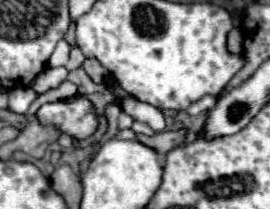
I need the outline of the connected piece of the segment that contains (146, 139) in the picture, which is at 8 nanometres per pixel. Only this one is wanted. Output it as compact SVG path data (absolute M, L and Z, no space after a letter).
M164 130L164 132L158 132L152 138L150 136L144 136L144 134L138 134L136 140L142 142L144 146L156 150L158 154L168 154L172 148L176 148L176 146L180 146L184 142L184 136L186 136L184 130L178 130L178 132L166 132Z

